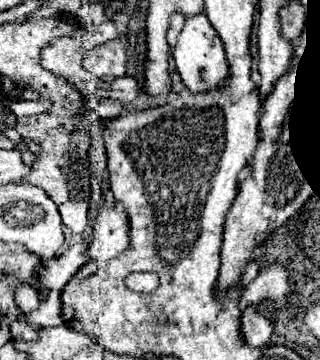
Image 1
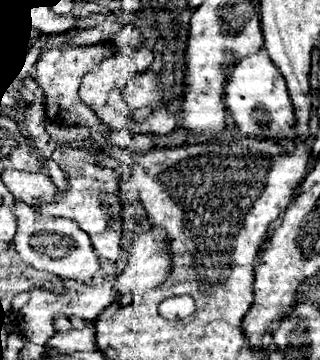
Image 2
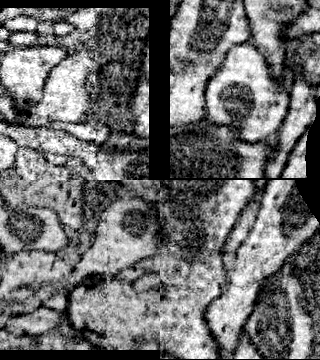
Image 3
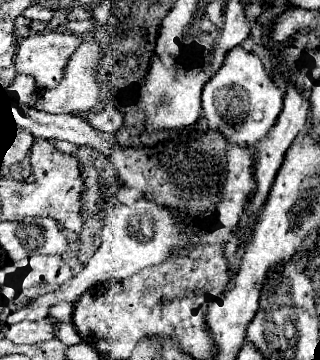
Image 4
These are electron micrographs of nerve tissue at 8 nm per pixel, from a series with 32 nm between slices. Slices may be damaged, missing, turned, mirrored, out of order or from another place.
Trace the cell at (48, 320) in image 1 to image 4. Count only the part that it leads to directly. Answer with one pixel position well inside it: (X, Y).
(22, 333)

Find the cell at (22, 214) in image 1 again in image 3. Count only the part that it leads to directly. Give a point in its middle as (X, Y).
(34, 229)

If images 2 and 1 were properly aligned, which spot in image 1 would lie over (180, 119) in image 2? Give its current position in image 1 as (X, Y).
(137, 87)

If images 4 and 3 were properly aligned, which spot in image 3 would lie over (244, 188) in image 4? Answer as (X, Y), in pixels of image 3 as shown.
(238, 189)

